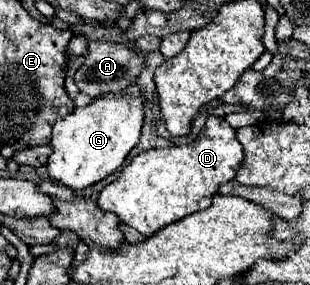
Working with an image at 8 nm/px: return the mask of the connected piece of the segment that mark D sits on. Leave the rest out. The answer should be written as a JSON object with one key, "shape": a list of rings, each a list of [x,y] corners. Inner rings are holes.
{"shape":[[[208,116],[202,134],[188,146],[154,148],[138,154],[130,166],[122,170],[118,180],[108,184],[100,196],[98,206],[102,212],[114,212],[120,222],[132,226],[144,236],[152,236],[160,228],[212,204],[212,196],[220,184],[234,180],[244,150],[236,140],[236,130],[218,116]]]}

